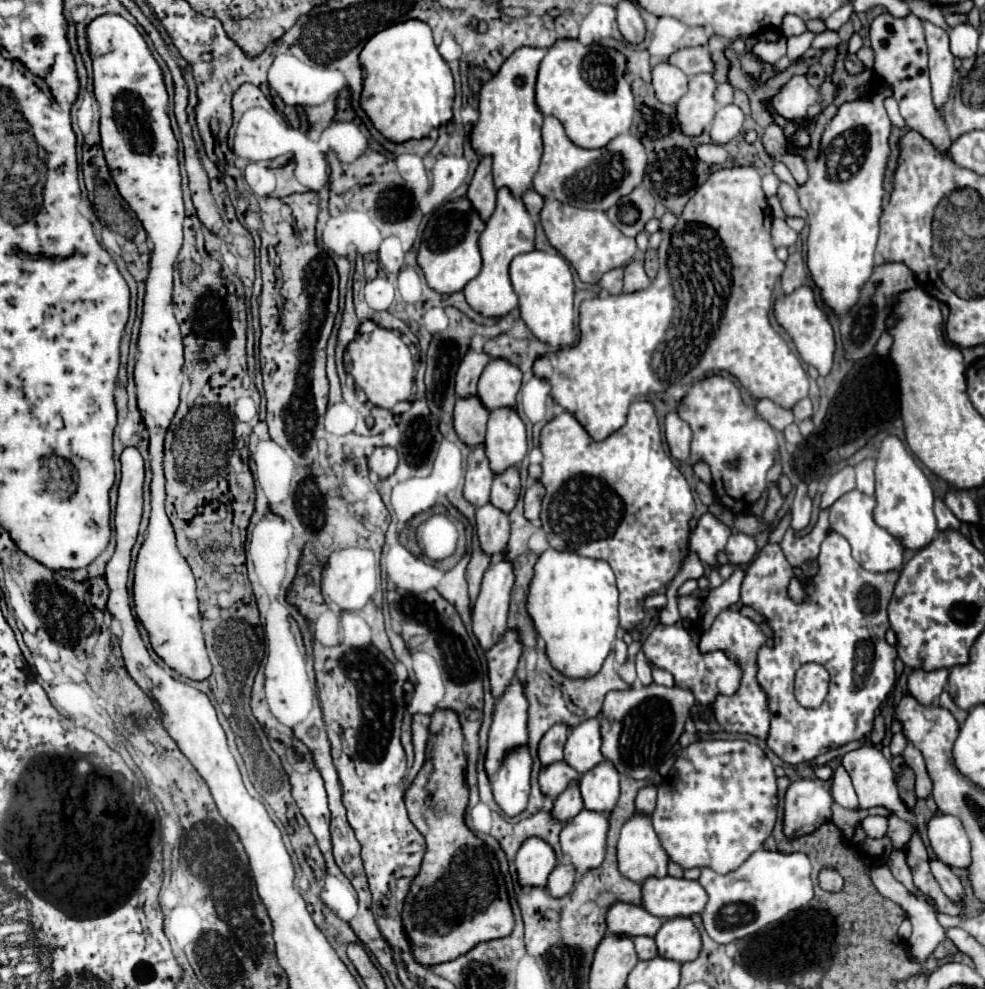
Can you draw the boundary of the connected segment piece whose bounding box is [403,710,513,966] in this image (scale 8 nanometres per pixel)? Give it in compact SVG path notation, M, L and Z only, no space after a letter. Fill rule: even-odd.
M435 710L429 724L425 764L405 792L409 820L427 842L421 870L411 882L403 906L403 928L413 946L413 958L423 966L455 960L479 942L509 936L513 930L513 912L497 858L465 826L469 788L465 782L467 758L463 744L457 714L453 710Z

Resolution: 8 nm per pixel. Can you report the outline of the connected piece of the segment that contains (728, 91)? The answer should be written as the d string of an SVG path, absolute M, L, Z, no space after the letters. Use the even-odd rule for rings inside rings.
M717 84L715 100L717 100L719 106L731 104L731 100L733 100L733 86L729 86L729 84Z

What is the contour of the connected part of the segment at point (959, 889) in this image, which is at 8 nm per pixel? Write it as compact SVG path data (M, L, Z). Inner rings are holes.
M935 858L929 860L929 868L931 868L931 874L935 876L937 884L941 886L943 894L957 904L959 898L963 898L963 894L965 894L961 882L957 878L957 874L947 864L941 864L941 860L935 860Z

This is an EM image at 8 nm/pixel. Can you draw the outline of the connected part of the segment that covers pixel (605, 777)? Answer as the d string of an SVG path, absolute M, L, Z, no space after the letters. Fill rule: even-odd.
M603 760L597 768L581 776L579 790L585 808L609 814L619 798L619 772L609 760Z

